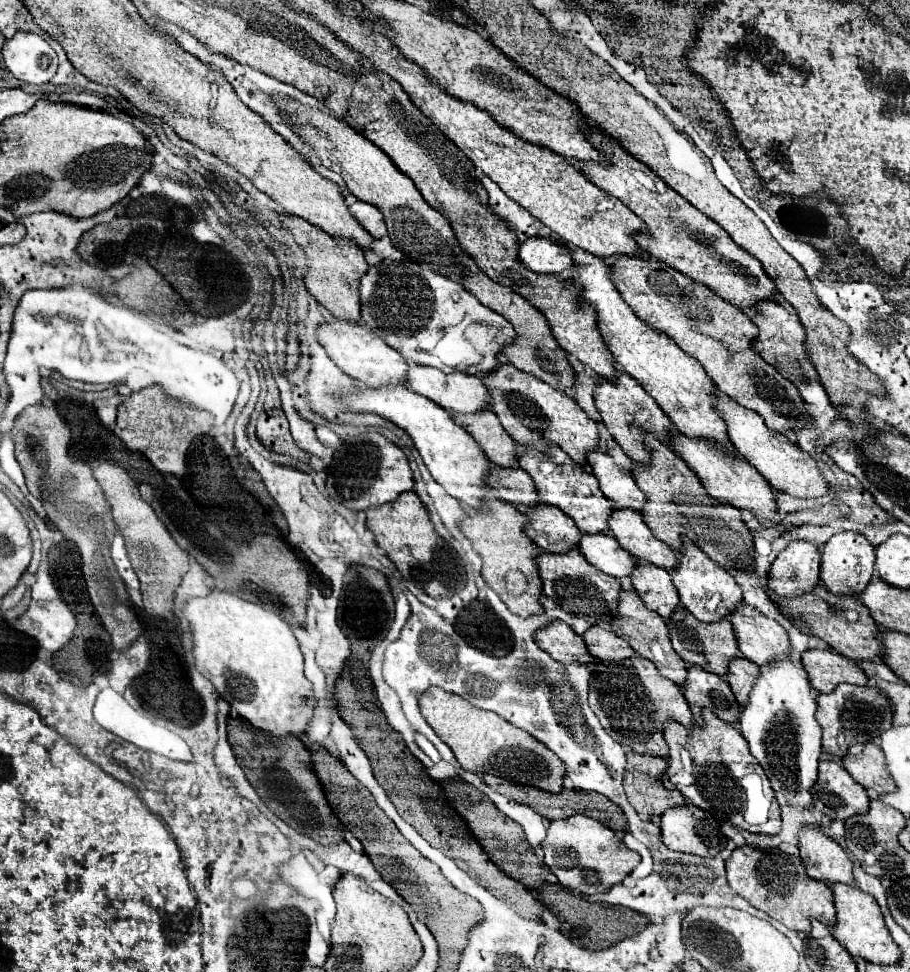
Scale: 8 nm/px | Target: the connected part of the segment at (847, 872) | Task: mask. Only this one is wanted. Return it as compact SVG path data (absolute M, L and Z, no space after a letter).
M805 825L799 829L797 839L807 875L825 883L853 883L851 857L821 829Z

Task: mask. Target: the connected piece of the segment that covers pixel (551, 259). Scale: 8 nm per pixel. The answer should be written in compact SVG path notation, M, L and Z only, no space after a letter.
M535 237L521 243L519 261L537 275L559 275L573 265L569 251L551 237Z

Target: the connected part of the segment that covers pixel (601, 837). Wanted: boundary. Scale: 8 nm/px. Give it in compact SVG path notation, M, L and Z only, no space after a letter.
M585 815L551 821L541 847L545 851L545 865L557 875L559 883L581 895L607 891L611 885L621 883L641 861L639 853L627 849L609 827Z

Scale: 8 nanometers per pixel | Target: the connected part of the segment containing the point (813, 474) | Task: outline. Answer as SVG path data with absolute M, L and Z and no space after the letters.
M715 393L713 403L715 403L715 411L721 415L721 419L727 425L729 441L735 445L737 453L743 455L767 479L767 483L771 487L791 493L795 497L821 497L827 493L827 483L825 483L823 475L819 473L815 459L811 455L807 455L797 443L789 441L785 435L771 433L755 411L741 407L735 399L731 399L723 393L719 393L719 395Z

